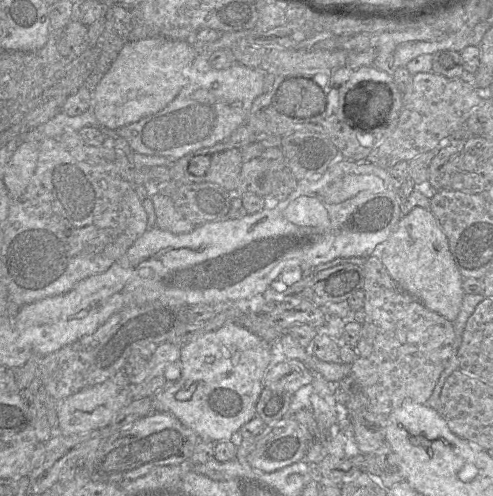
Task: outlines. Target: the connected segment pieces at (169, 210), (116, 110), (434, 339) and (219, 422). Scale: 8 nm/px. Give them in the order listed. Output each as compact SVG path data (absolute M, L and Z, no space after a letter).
M153 189L149 198L154 206L156 227L174 234L181 234L190 232L196 226L176 210L170 197Z
M149 37L129 40L92 91L92 107L101 128L117 130L164 109L186 85L195 48L185 40Z
M371 255L369 256L363 267L363 274L364 274L364 285L363 291L365 294L364 297L364 305L363 311L365 314L364 322L361 325L361 335L360 339L356 345L358 350L358 356L354 360L354 362L350 365L351 366L351 373L357 381L361 384L370 404L371 410L380 415L390 415L395 409L400 407L405 402L415 402L419 404L426 404L428 399L430 398L433 389L444 370L446 363L450 359L452 349L453 349L453 342L454 342L454 330L453 330L453 323L445 319L444 317L440 316L439 314L427 309L419 300L412 297L410 294L405 292L389 275L385 266L381 261L381 257Z
M228 322L216 330L207 331L201 333L200 335L192 337L188 342L181 345L179 359L181 376L178 378L178 380L166 381L162 387L160 387L155 393L150 396L152 401L152 409L154 412L172 414L178 418L185 426L192 429L199 436L200 440L212 441L214 443L220 441L229 441L245 423L256 416L256 404L264 388L264 377L267 370L270 368L271 355L271 344L269 342L263 340L247 328L234 322Z

